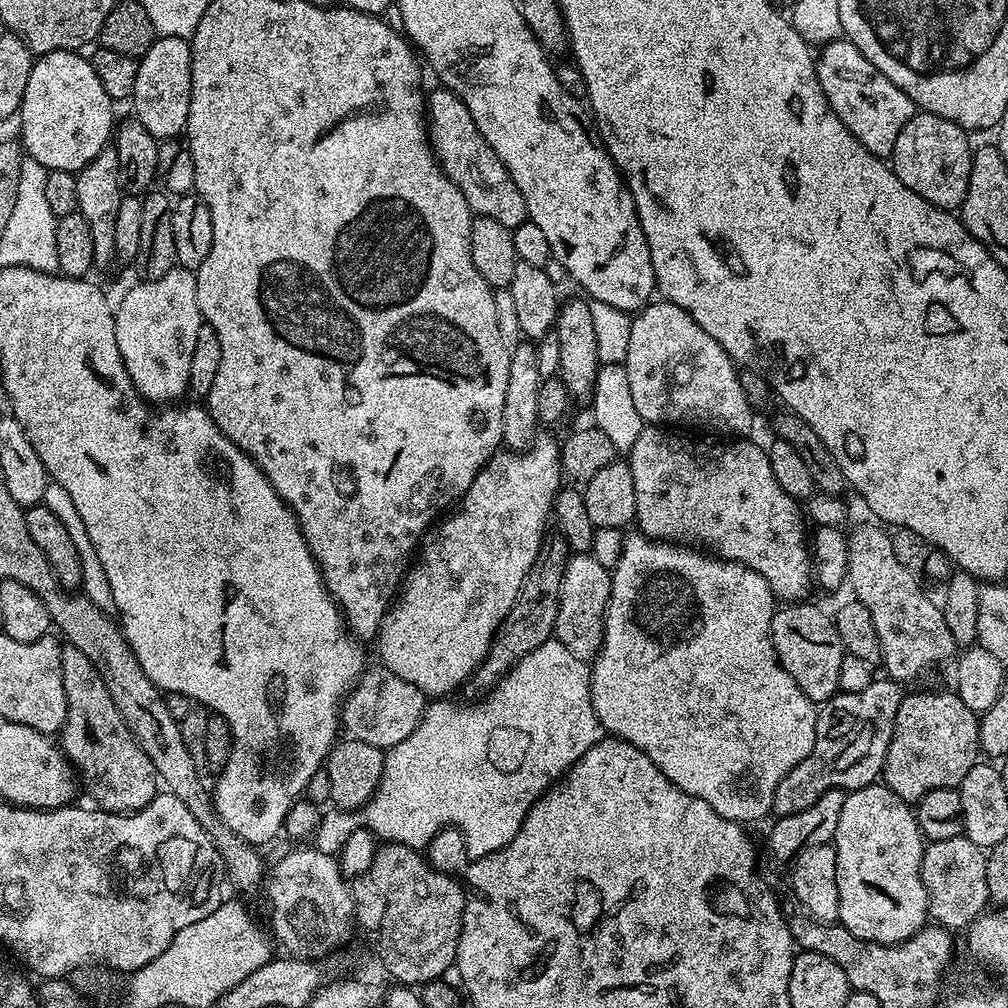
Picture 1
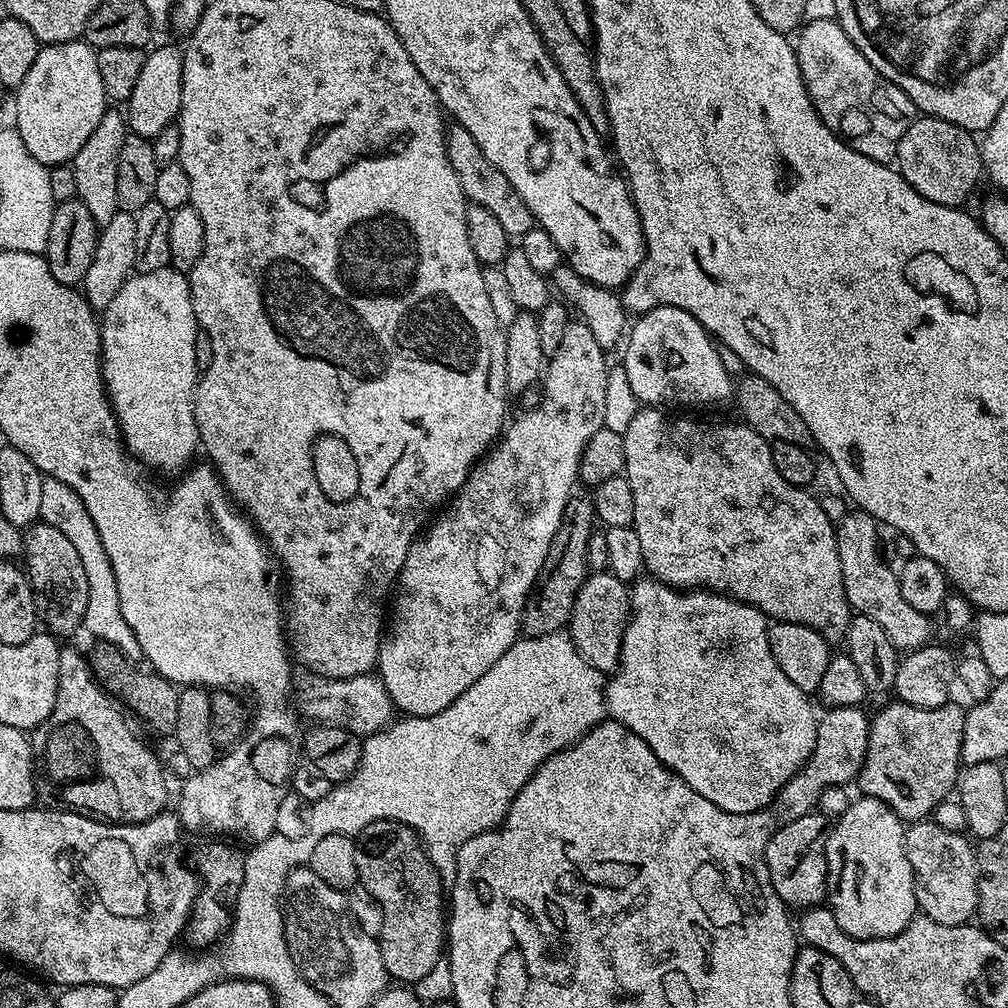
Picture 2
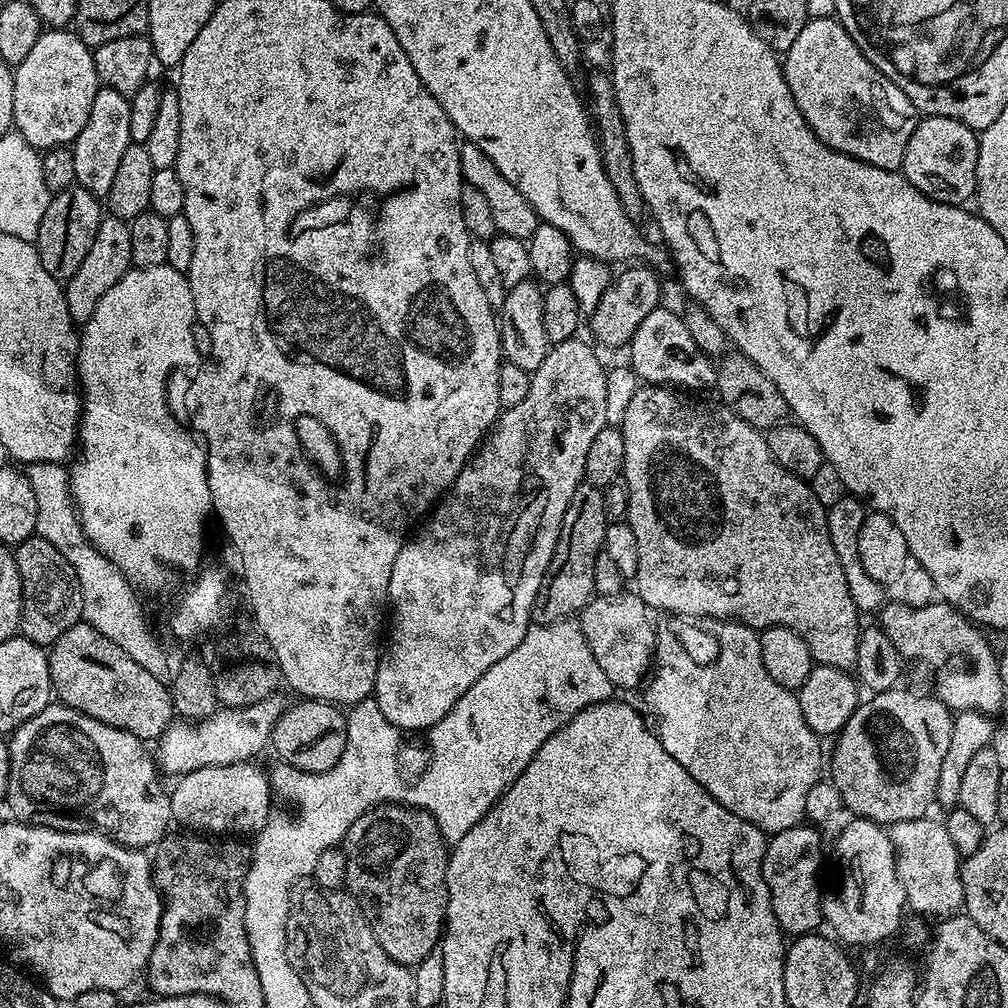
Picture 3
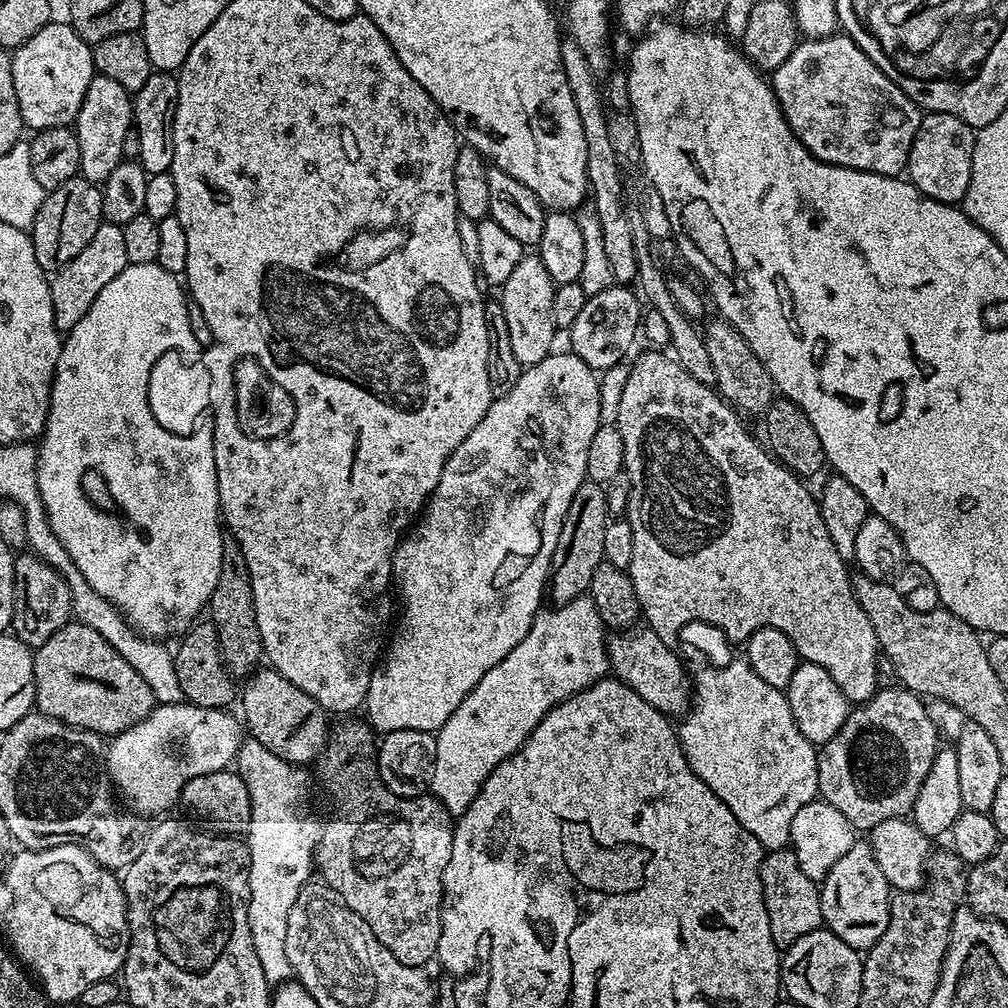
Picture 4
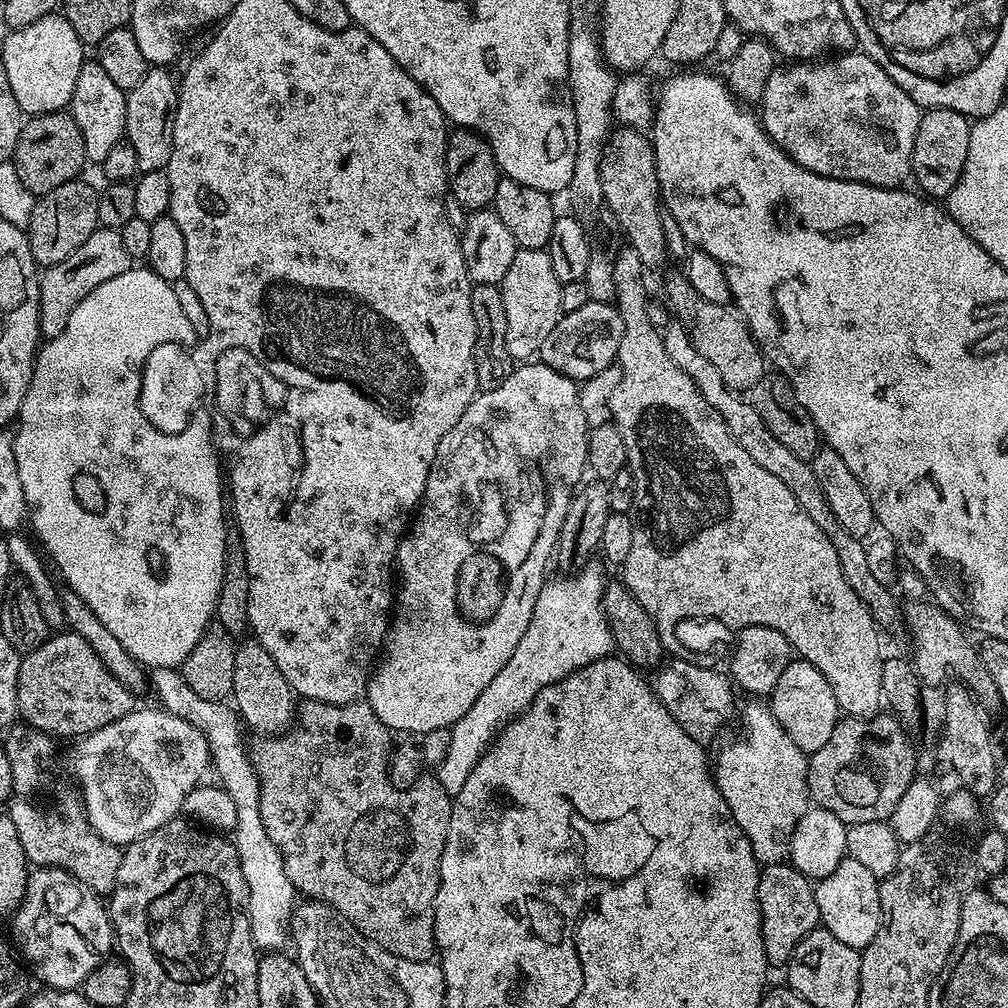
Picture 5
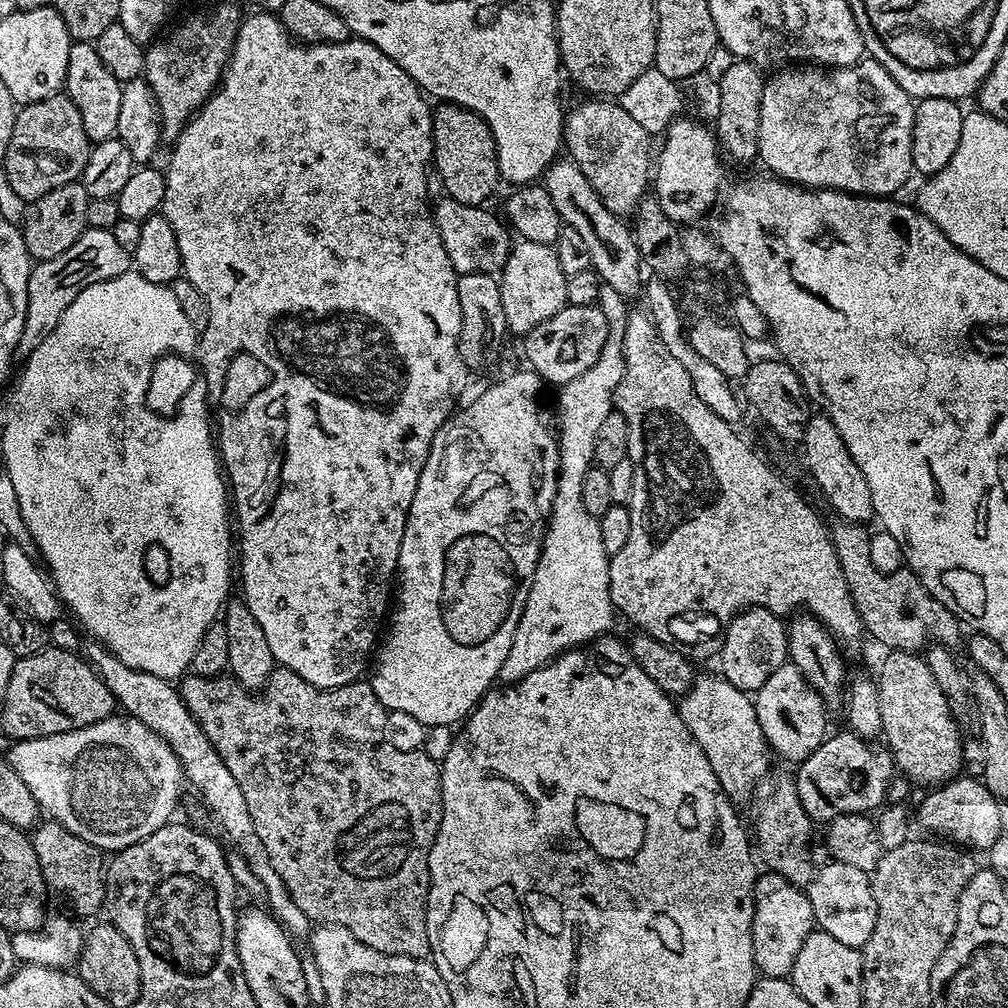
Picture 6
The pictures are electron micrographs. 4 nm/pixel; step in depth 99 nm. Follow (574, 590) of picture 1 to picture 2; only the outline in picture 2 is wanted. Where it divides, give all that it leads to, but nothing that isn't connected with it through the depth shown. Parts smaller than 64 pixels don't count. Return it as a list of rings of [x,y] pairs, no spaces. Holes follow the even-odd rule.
[[[592,572],[578,590],[572,617],[568,620],[567,635],[571,636],[578,654],[590,666],[605,674],[612,674],[620,663],[620,644],[630,615],[630,592],[609,572]]]

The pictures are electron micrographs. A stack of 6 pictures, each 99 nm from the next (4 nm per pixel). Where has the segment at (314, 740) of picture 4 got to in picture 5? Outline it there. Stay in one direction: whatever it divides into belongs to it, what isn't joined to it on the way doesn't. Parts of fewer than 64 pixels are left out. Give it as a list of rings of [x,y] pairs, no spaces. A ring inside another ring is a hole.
[[[254,638],[241,639],[236,645],[231,699],[236,700],[234,708],[241,721],[247,727],[249,724],[260,738],[285,731],[293,723],[298,708],[292,688],[286,682],[282,670],[278,670],[274,658],[270,658],[270,654],[266,654],[266,650]]]

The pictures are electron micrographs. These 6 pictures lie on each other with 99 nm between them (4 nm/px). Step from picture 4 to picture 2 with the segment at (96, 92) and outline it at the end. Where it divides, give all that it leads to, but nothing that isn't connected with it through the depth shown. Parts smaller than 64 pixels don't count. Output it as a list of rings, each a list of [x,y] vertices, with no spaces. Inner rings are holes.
[[[105,111],[102,122],[98,122],[94,134],[86,138],[82,150],[78,150],[78,154],[70,162],[74,174],[76,199],[83,202],[86,210],[90,210],[98,226],[110,222],[110,218],[114,218],[118,211],[118,154],[122,154],[122,142],[126,142],[130,134],[125,117],[119,111],[118,113],[112,111]]]

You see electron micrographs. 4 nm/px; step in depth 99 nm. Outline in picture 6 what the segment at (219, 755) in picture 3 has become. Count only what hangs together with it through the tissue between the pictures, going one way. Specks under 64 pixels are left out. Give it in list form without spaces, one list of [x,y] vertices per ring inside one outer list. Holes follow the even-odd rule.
[[[113,714],[102,722],[94,722],[90,726],[82,726],[78,730],[66,730],[62,734],[50,734],[33,740],[17,740],[11,747],[12,749],[7,749],[6,752],[10,766],[14,766],[14,774],[18,774],[18,778],[22,778],[22,782],[26,782],[26,786],[30,786],[30,794],[34,794],[36,805],[40,808],[41,813],[45,817],[58,821],[63,828],[70,830],[70,834],[90,842],[95,848],[101,850],[107,850],[107,848],[119,850],[129,847],[169,823],[173,819],[172,811],[175,810],[176,803],[180,800],[180,784],[185,783],[184,772],[180,769],[180,763],[174,750],[170,750],[167,742],[158,734],[154,734],[154,730],[150,730],[150,726],[142,726],[142,722],[138,722],[138,718],[127,714]]]

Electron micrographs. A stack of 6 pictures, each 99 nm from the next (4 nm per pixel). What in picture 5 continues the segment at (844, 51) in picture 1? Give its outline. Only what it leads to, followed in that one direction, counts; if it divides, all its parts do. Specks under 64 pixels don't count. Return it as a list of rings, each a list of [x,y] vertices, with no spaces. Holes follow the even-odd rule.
[[[853,50],[833,55],[831,58],[817,58],[811,62],[788,62],[785,65],[785,68],[784,65],[777,66],[770,74],[770,78],[766,78],[766,90],[758,101],[758,115],[762,127],[768,131],[768,136],[791,160],[798,162],[798,166],[802,166],[814,174],[822,174],[826,178],[862,182],[879,188],[901,187],[905,183],[903,180],[912,176],[912,151],[914,150],[914,138],[918,134],[918,122],[922,115],[922,109],[893,82],[890,74],[886,74],[886,70],[882,70],[882,66],[878,66],[878,62],[871,60],[862,50]]]

